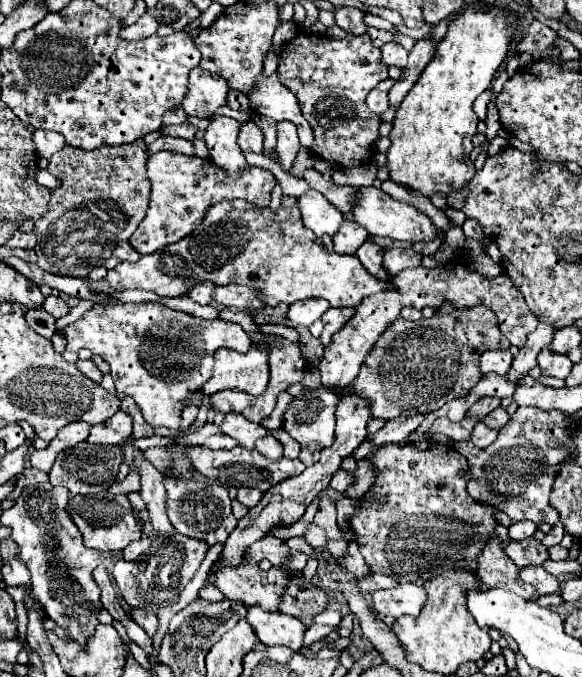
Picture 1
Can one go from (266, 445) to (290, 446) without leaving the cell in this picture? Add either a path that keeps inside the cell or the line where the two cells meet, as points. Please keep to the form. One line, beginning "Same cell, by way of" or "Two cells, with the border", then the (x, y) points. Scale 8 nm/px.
Two cells, with the border (269, 433), (281, 442), (281, 445), (283, 446), (283, 456)

